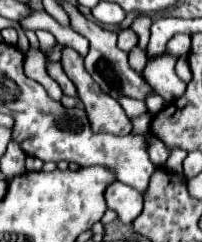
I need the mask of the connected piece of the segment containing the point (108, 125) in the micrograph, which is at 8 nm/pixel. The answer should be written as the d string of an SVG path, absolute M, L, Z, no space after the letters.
M62 47L62 67L78 89L78 97L84 103L94 133L128 135L132 131L124 109L90 77L90 73L84 69L84 57L80 53L70 47Z

